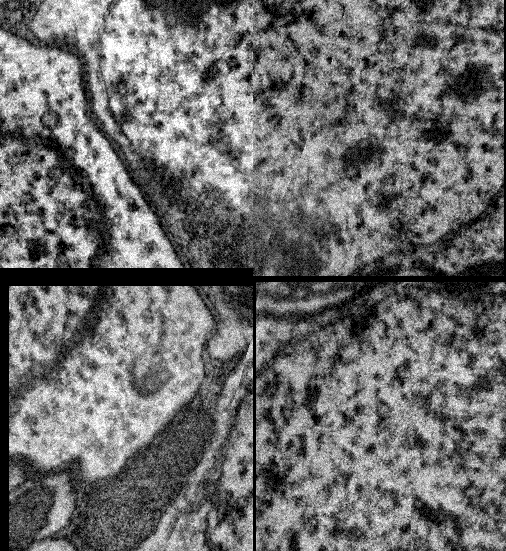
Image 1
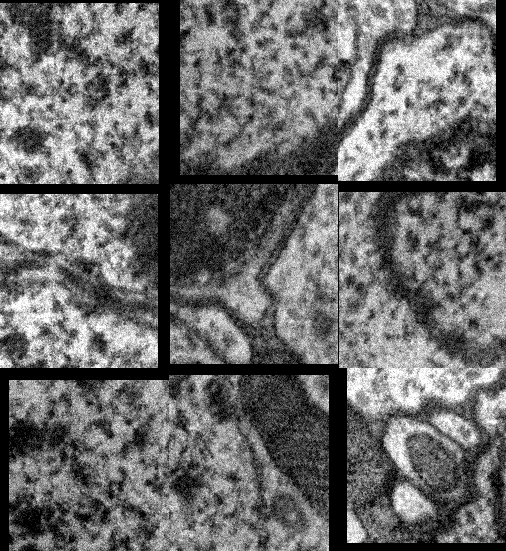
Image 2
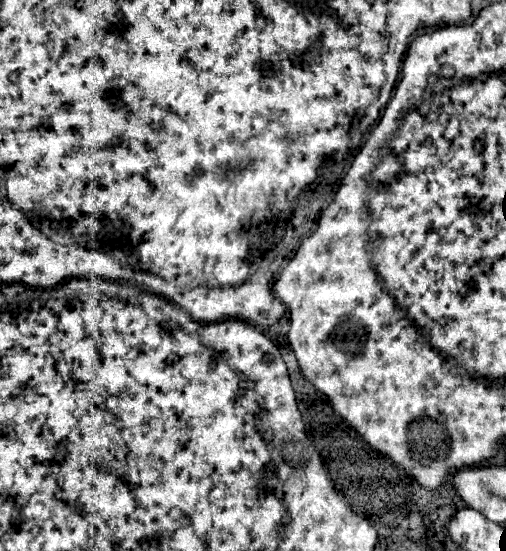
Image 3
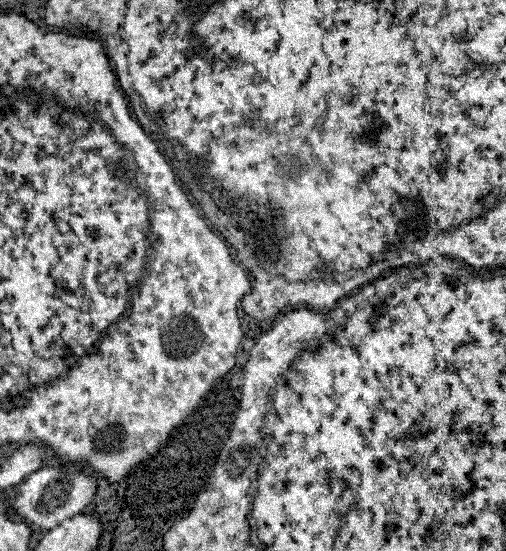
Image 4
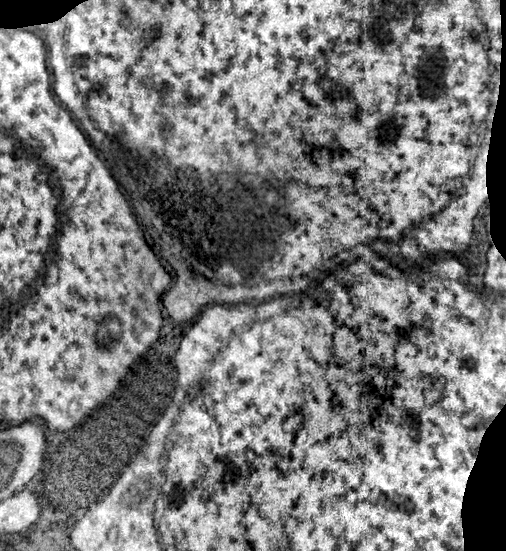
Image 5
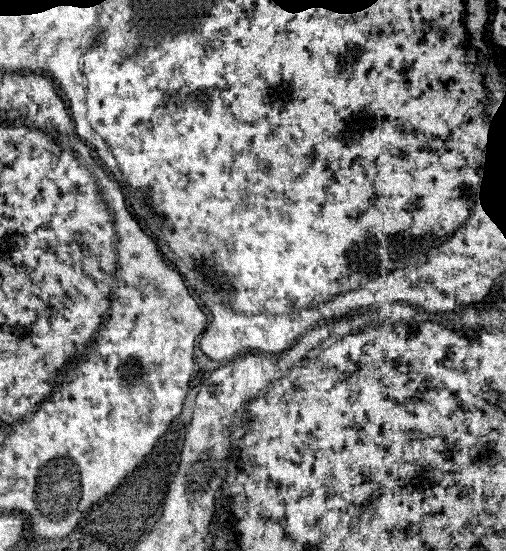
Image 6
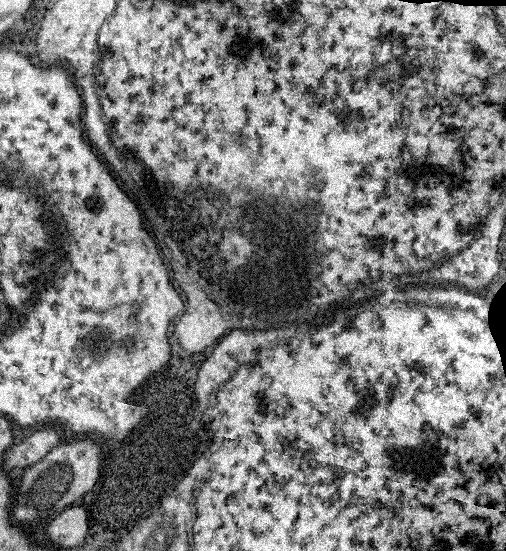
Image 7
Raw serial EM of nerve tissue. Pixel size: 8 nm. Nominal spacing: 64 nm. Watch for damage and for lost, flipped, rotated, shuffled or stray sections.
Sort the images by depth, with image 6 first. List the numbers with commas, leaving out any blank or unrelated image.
6, 3, 4, 1, 5, 2, 7

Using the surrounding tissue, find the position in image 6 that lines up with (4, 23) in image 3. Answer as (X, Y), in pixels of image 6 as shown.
(463, 44)

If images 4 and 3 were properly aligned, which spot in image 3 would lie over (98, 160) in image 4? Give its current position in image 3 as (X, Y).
(422, 155)

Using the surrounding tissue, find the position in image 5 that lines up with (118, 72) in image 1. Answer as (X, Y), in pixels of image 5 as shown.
(84, 49)

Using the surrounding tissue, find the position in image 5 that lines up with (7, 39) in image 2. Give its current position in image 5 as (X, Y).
(414, 34)

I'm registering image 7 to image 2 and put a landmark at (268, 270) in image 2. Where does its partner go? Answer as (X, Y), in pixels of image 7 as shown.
(183, 297)

